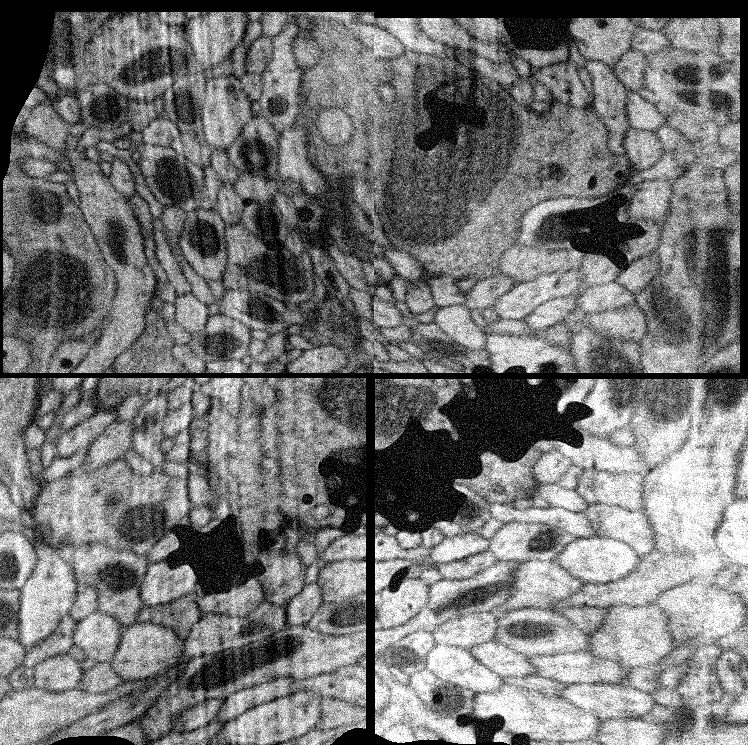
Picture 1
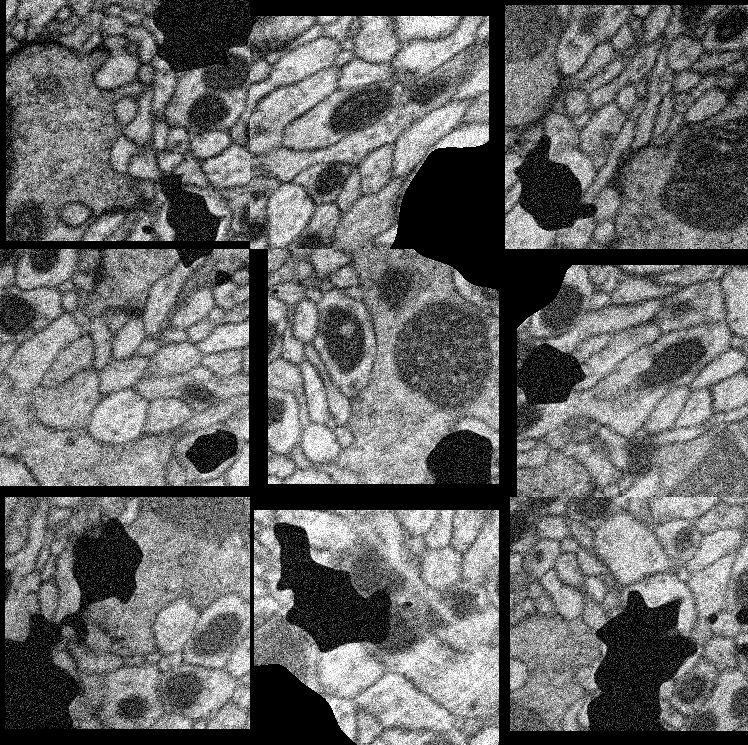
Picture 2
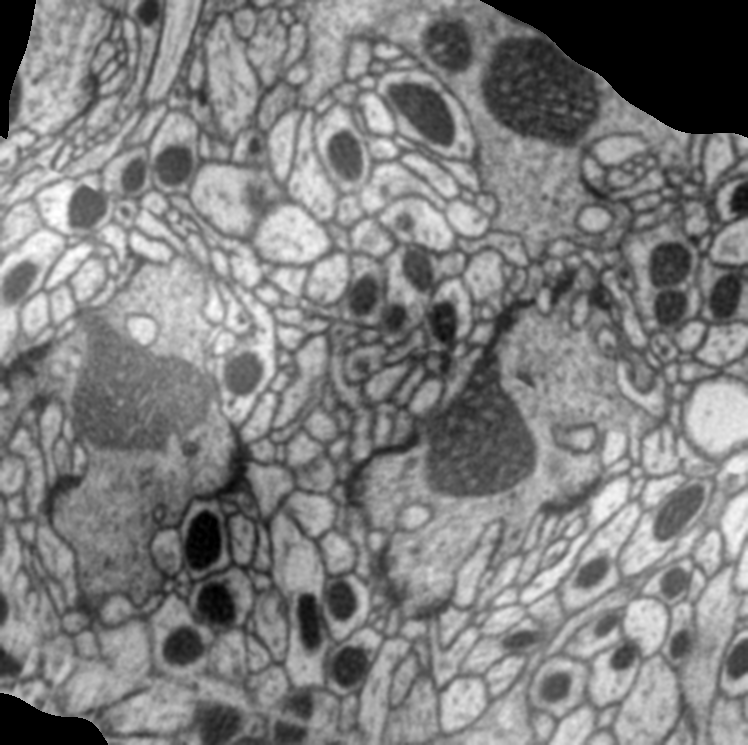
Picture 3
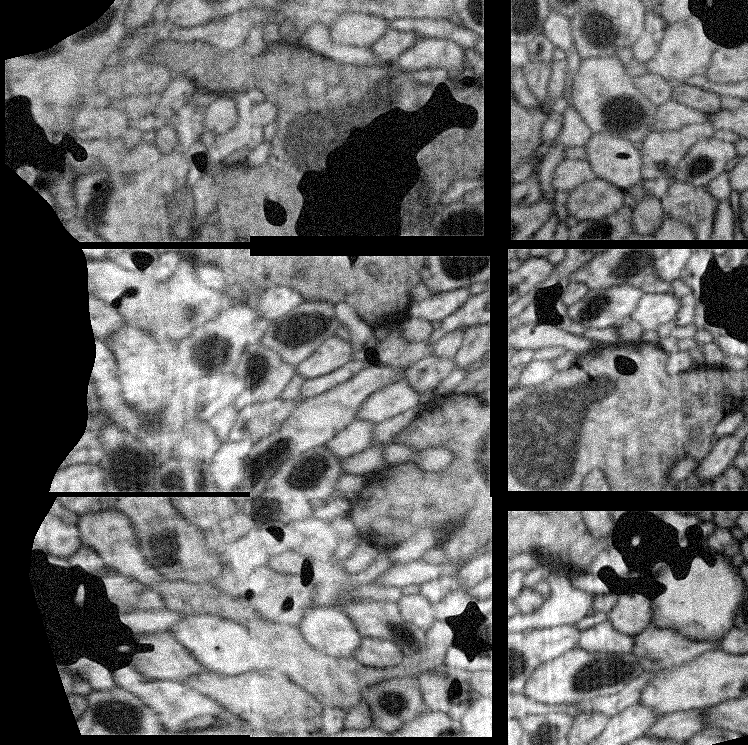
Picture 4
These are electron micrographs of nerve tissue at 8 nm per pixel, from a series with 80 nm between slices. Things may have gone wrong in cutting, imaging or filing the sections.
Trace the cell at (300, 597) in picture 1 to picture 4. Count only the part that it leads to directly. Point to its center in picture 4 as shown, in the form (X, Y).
(600, 638)

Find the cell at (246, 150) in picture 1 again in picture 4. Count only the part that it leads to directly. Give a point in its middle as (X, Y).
(569, 173)

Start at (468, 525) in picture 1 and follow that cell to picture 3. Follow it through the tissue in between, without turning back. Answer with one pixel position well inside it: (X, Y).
(504, 578)

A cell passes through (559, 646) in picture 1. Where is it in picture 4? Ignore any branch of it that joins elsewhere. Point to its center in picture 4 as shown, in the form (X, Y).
(391, 704)

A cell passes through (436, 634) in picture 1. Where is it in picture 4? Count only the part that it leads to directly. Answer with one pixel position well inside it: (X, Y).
(439, 692)

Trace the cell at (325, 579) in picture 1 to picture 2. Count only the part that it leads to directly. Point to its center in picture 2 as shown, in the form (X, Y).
(262, 133)

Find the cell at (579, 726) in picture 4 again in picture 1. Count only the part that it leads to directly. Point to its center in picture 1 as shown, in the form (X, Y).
(353, 684)

